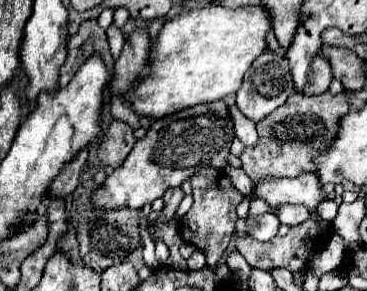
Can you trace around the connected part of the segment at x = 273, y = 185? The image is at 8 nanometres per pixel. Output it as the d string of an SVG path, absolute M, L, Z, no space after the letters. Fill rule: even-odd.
M305 172L297 178L267 178L267 182L259 182L255 186L255 194L273 208L281 204L303 204L309 208L309 214L315 222L321 220L317 206L323 200L335 198L335 194L323 194L315 172Z

